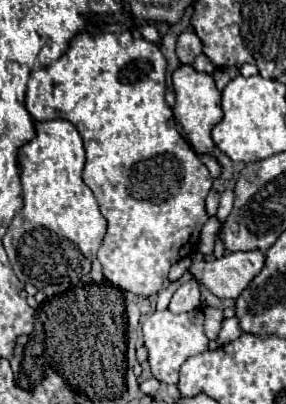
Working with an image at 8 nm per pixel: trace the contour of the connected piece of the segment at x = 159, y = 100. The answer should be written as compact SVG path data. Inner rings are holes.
M84 31L84 33L78 33L76 37L72 37L72 41L68 43L66 53L60 59L56 59L48 67L42 67L42 69L38 69L38 71L34 71L30 75L28 89L26 89L26 99L24 99L24 105L26 105L26 109L28 109L28 113L30 113L30 117L34 121L66 119L82 135L84 149L86 149L86 165L84 165L82 179L92 189L94 197L100 203L100 211L102 211L102 215L108 221L108 229L106 229L104 241L102 241L96 257L98 257L98 261L102 265L102 273L104 273L104 277L108 281L112 281L116 287L120 287L124 291L130 291L130 293L136 293L140 297L156 295L162 289L162 285L164 285L166 277L168 277L170 267L176 261L192 255L198 249L200 229L208 221L204 199L206 199L208 191L212 189L212 177L210 177L206 165L198 159L198 155L194 153L194 149L180 135L180 131L176 127L176 121L174 121L174 115L172 115L172 109L164 101L164 91L166 91L166 83L164 81L166 81L166 59L164 59L164 55L162 55L162 51L158 49L156 43L150 43L146 39L134 39L130 31L122 31L122 33L114 33L114 31Z

